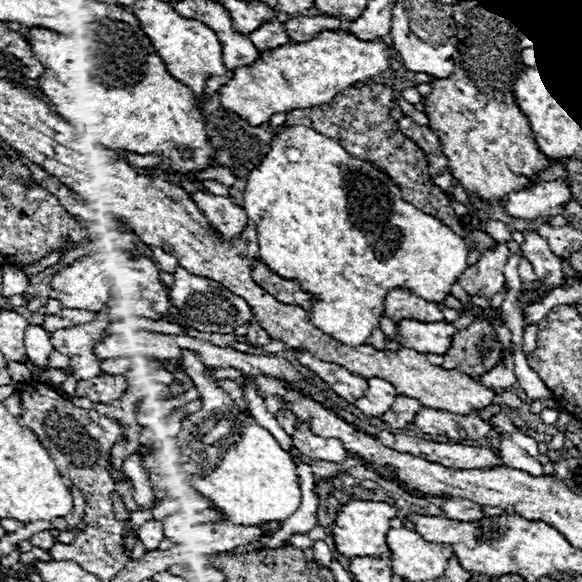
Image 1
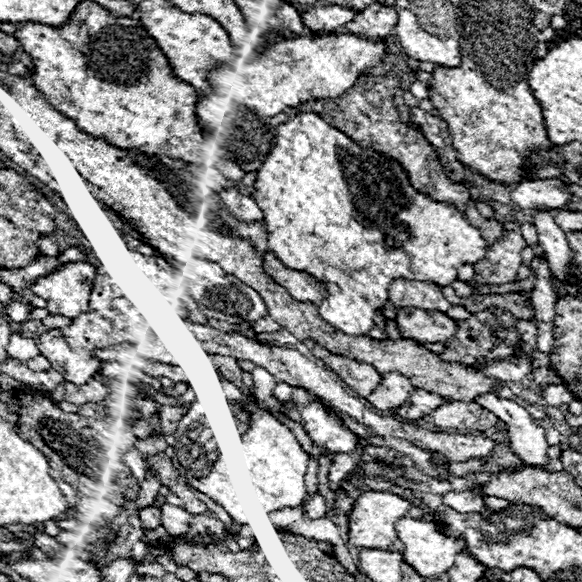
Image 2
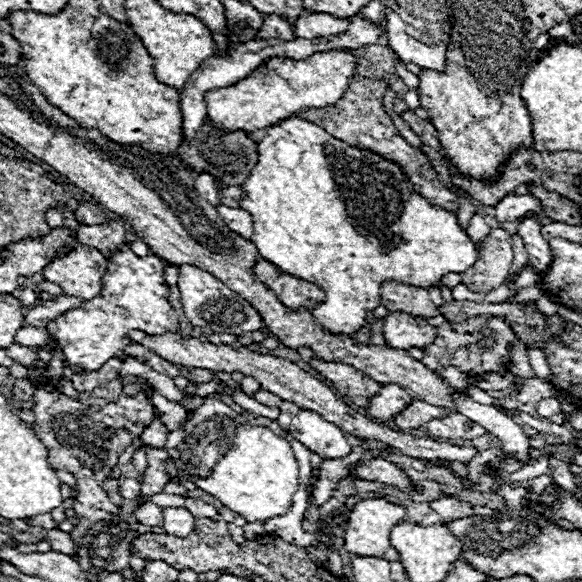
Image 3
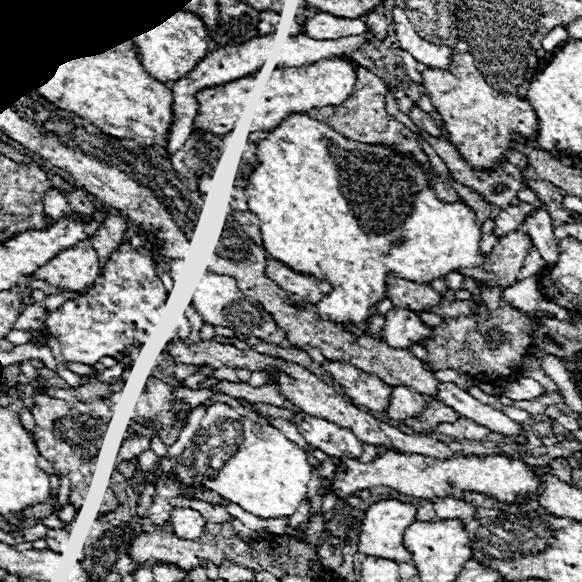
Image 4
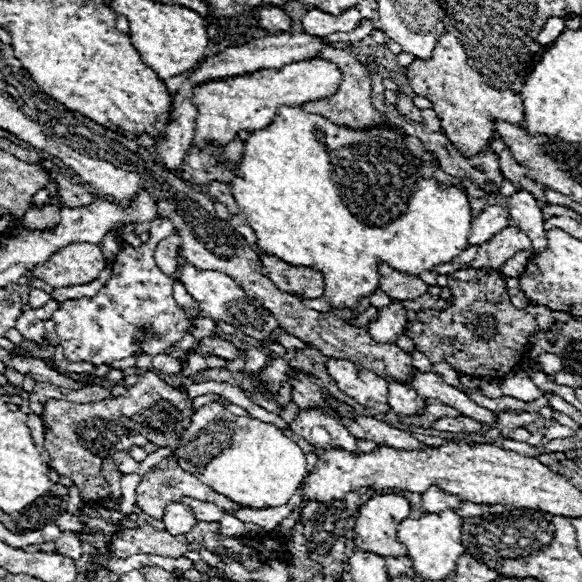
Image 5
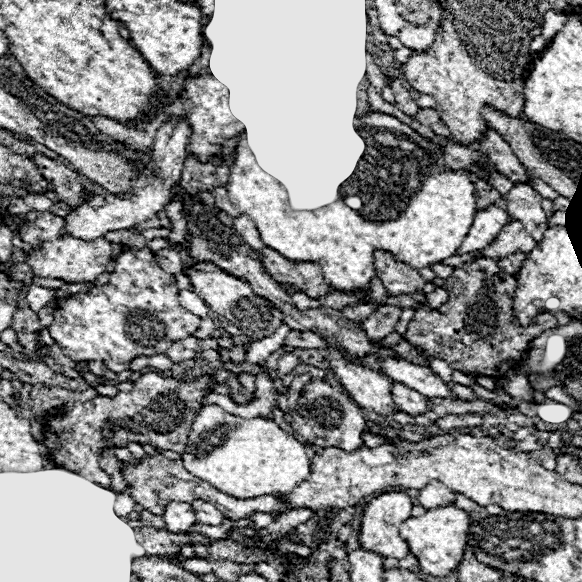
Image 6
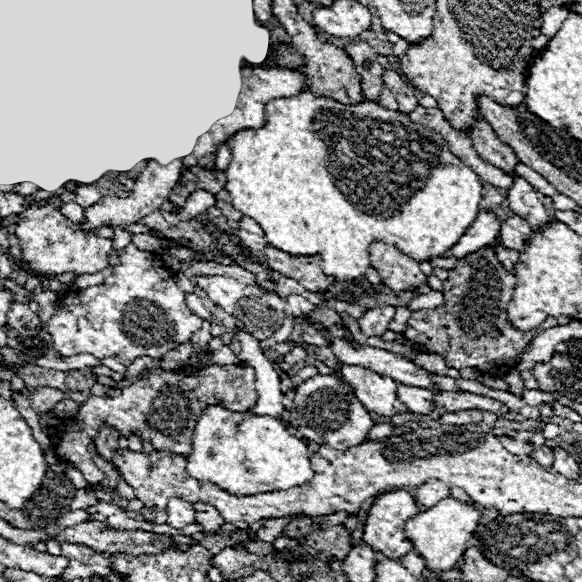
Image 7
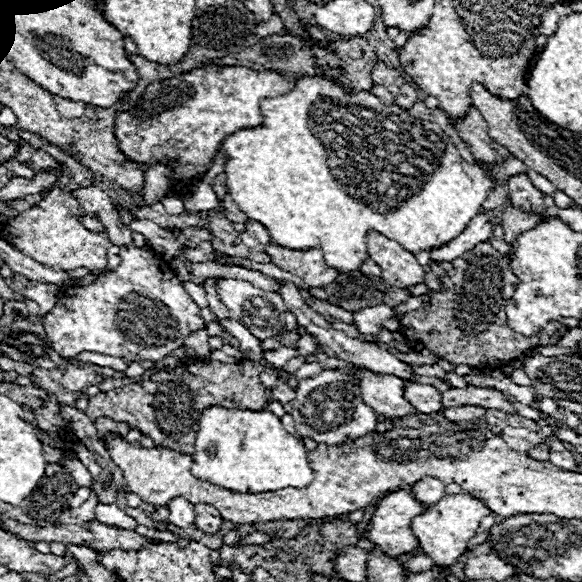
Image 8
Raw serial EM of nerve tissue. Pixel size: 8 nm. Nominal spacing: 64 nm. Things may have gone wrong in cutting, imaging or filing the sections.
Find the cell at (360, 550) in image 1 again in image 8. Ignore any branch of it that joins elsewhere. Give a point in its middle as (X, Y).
(390, 530)

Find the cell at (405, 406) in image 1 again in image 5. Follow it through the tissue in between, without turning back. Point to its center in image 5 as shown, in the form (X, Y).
(434, 410)

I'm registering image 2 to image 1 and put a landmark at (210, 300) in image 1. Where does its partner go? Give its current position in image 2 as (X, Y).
(223, 292)

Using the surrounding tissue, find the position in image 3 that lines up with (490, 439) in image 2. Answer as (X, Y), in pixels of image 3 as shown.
(480, 450)

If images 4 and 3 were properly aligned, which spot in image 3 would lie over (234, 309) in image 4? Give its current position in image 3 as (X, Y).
(225, 306)

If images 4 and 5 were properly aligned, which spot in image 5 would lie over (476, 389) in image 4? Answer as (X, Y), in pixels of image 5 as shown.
(469, 387)

